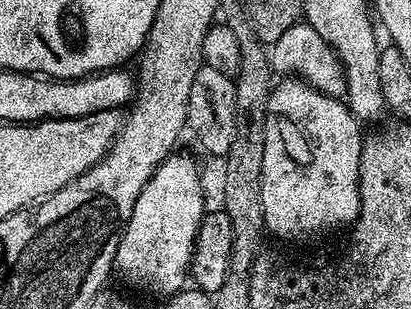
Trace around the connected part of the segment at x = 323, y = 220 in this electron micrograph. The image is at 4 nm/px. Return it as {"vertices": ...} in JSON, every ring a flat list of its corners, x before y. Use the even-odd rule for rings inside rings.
{"vertices":[[287,76,274,87,267,101,265,156,261,168,261,208,266,233,279,238,307,238,326,230,350,227,359,215,359,165,364,131,346,101,330,98,306,82]]}

